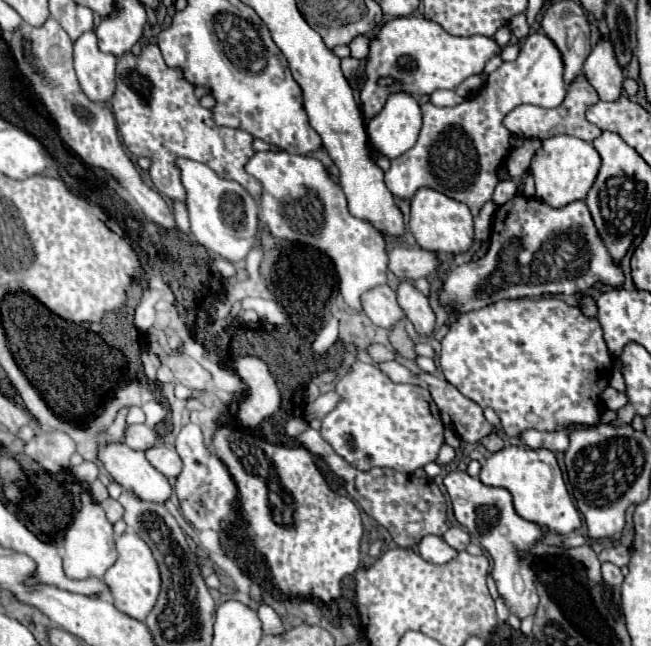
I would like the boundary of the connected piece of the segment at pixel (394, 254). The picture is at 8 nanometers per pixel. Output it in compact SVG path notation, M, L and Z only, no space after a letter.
M399 246L399 248L389 250L387 256L389 256L387 268L399 280L417 280L417 278L429 276L439 266L435 254L429 250L423 250L423 248Z

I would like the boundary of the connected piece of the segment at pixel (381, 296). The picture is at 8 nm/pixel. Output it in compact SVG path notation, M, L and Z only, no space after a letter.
M377 286L363 296L363 310L371 322L379 328L391 330L395 324L405 320L401 306L397 306L395 290L389 286Z

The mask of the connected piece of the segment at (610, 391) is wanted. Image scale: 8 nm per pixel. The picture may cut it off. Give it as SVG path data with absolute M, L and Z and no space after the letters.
M607 386L607 388L601 392L601 400L605 402L605 406L607 406L609 410L619 410L619 408L623 408L623 406L627 404L625 394L619 392L619 390L615 390L615 388L611 388L611 386Z

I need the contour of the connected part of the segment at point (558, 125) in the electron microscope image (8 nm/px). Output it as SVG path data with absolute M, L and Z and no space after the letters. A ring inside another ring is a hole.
M581 74L567 90L567 96L563 100L561 106L553 108L553 110L547 110L547 108L541 108L541 106L517 106L515 110L511 110L503 124L507 126L507 130L519 138L539 138L539 140L545 140L545 138L551 138L551 136L557 136L557 134L569 134L569 136L575 136L575 138L581 138L585 142L593 142L595 138L601 136L601 130L593 124L587 122L585 118L585 112L589 106L593 106L597 102L597 92L593 90L593 86L587 82L587 78Z

